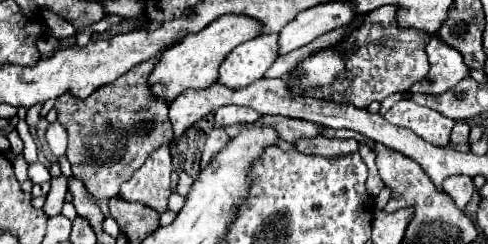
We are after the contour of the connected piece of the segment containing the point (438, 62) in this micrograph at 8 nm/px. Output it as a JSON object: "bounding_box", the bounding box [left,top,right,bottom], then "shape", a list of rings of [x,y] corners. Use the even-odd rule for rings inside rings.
{"bounding_box":[411,36,469,96],"shape":[[[433,36],[425,50],[427,50],[431,68],[423,80],[411,86],[411,92],[439,96],[439,94],[445,94],[463,78],[469,78],[469,68],[465,66],[461,54],[455,48],[445,46],[445,42]]]}

